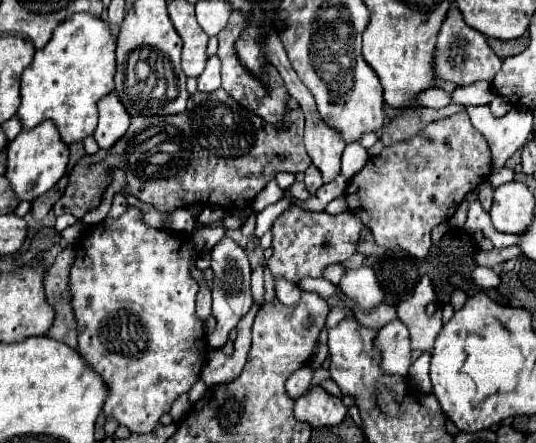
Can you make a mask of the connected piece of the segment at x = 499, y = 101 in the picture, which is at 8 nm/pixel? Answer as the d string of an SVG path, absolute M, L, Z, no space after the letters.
M494 96L494 100L490 102L490 112L498 118L503 117L510 108L512 108L512 104L502 96Z

